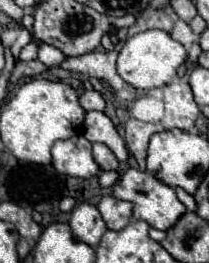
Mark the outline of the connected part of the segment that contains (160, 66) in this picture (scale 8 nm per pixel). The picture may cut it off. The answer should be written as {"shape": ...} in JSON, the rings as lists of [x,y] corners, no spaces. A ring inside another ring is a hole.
{"shape":[[[143,31],[129,37],[119,49],[117,73],[135,89],[153,89],[171,83],[177,75],[177,67],[185,61],[187,51],[181,43],[173,41],[165,31]]]}

